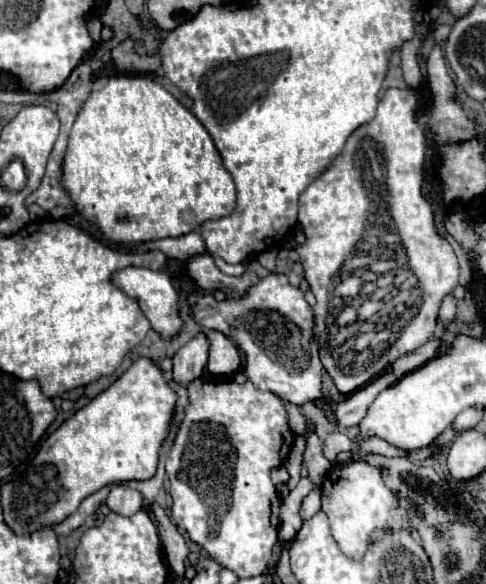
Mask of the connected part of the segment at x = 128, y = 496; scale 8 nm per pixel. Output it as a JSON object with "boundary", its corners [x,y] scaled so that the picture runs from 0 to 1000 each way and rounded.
{"boundary":[[[230,830],[218,865],[226,868],[226,875],[243,882],[276,882],[292,872],[296,851],[280,837],[267,837],[255,830]]]}

